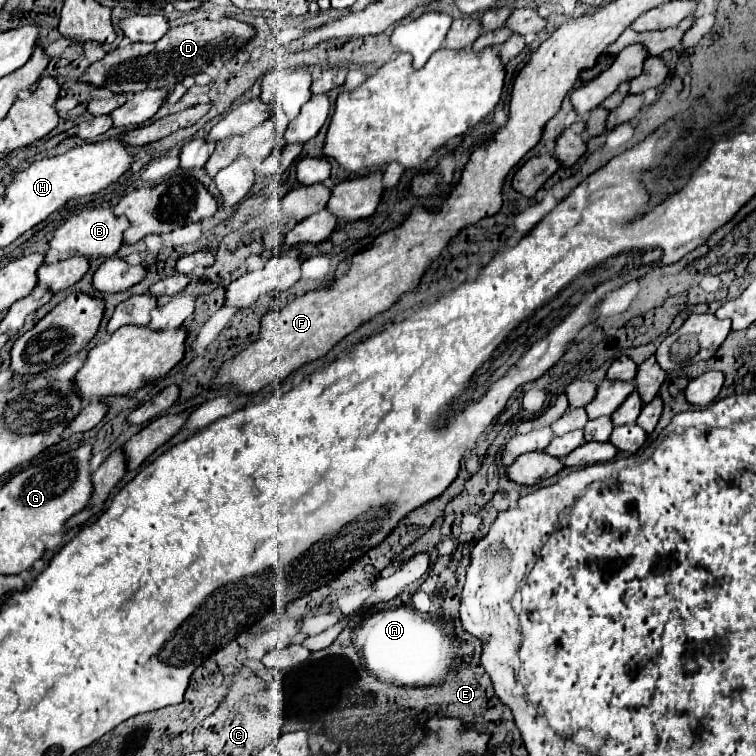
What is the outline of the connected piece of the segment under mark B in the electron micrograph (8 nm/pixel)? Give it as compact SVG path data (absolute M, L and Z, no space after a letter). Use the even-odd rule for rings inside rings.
M91 208L83 210L79 214L73 214L61 228L55 230L53 240L49 246L59 252L59 258L71 258L71 256L113 256L121 242L123 242L123 232L129 228L129 220L125 216L115 216L111 208Z

